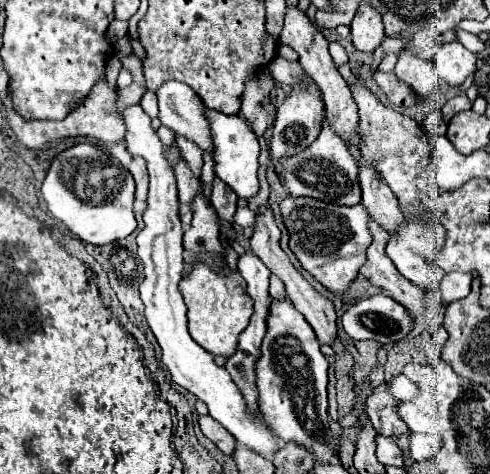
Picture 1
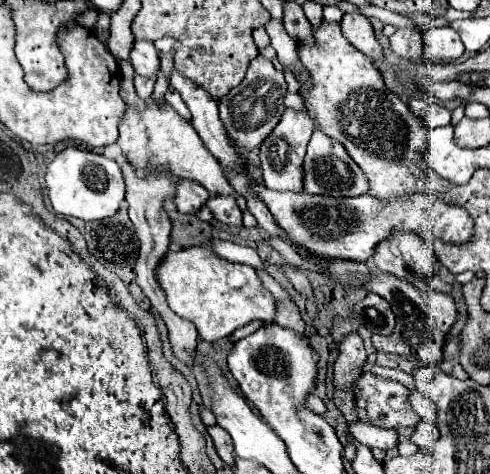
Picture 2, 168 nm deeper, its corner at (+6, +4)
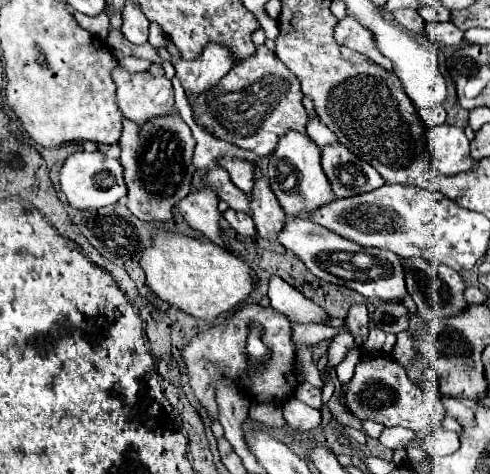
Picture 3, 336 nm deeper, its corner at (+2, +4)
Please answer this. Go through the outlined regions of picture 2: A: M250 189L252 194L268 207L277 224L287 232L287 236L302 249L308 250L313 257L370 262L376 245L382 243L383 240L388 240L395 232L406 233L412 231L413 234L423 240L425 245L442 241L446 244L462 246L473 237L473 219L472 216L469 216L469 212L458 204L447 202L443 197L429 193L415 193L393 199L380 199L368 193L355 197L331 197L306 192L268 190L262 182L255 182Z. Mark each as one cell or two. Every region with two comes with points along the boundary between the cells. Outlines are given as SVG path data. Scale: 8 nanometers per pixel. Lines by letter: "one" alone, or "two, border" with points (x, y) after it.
A: one

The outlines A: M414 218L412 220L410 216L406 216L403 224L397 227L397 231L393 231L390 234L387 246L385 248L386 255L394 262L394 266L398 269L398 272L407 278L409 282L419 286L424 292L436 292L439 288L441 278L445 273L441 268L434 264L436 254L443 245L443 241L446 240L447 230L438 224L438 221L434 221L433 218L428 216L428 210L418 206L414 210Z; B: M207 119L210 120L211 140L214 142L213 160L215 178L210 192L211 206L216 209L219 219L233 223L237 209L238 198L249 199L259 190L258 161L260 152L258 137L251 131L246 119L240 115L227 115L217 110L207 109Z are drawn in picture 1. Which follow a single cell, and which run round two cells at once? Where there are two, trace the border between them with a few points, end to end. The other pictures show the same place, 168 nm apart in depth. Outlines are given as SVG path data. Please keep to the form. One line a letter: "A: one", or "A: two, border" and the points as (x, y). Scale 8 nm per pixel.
A: one
B: two, border (216, 177), (220, 178), (239, 197)

